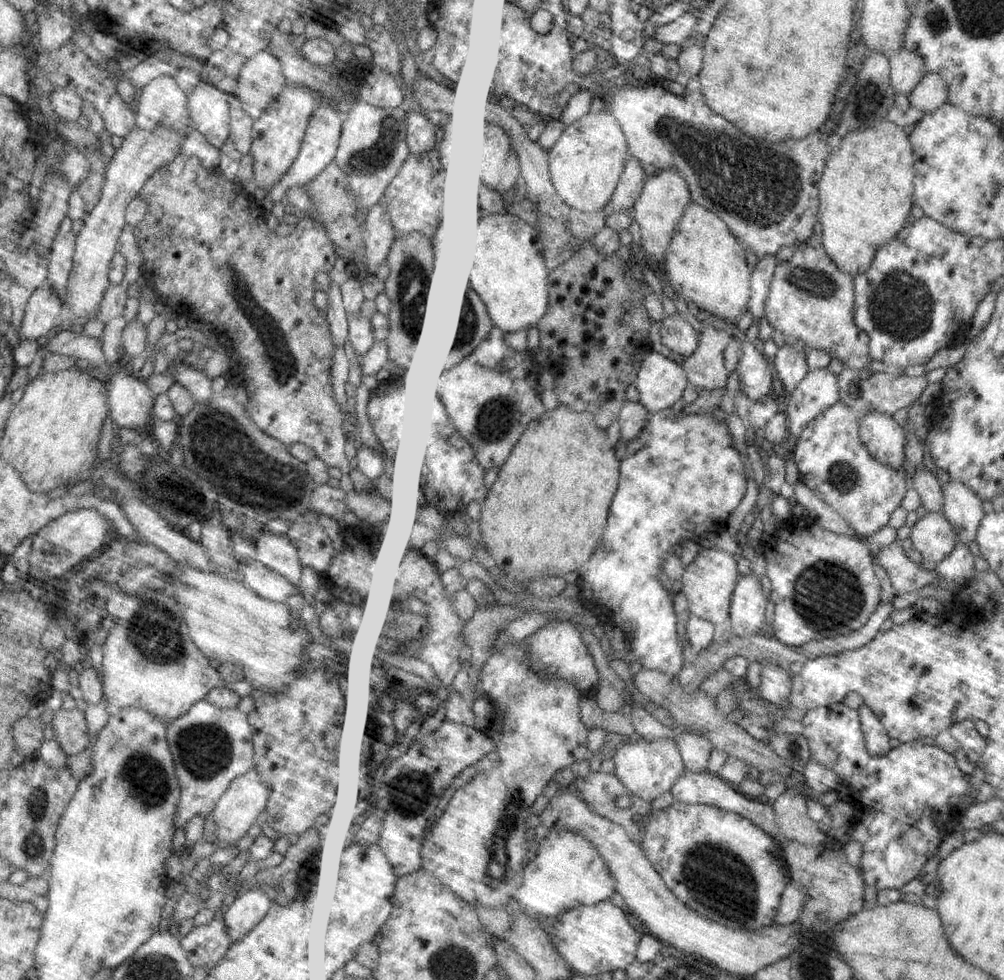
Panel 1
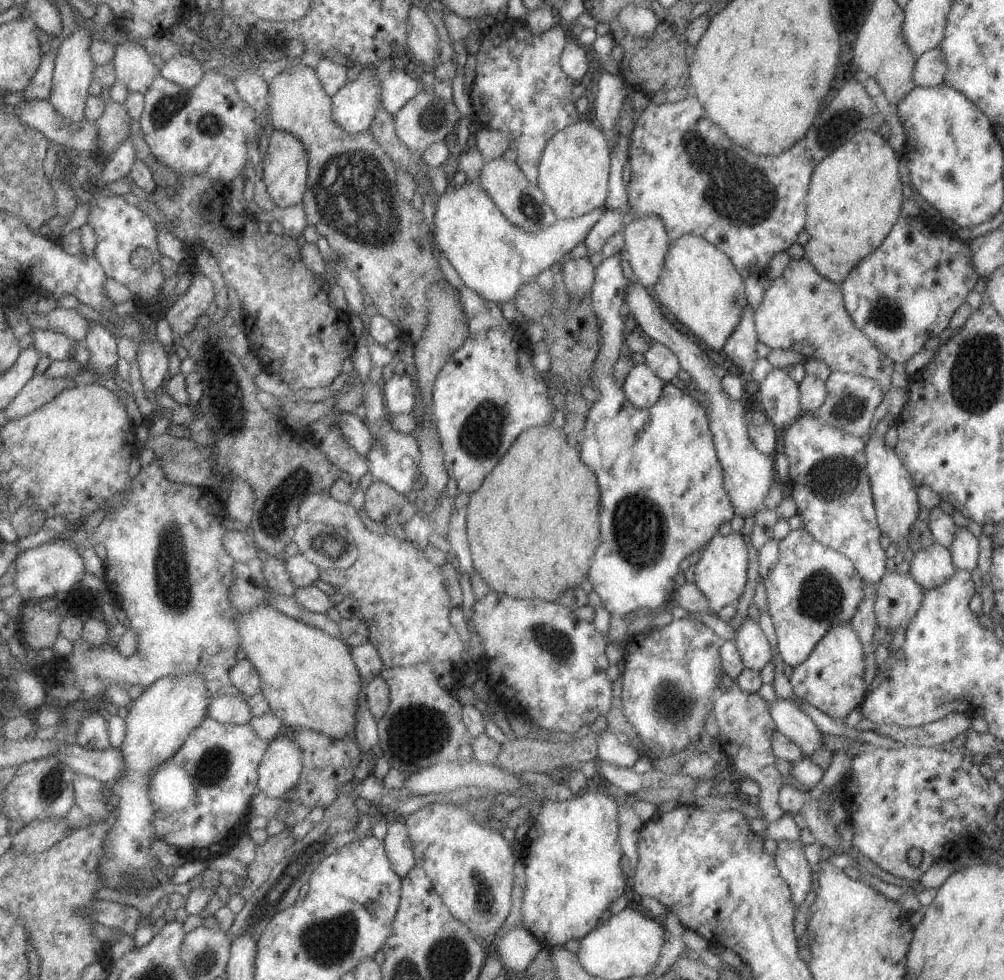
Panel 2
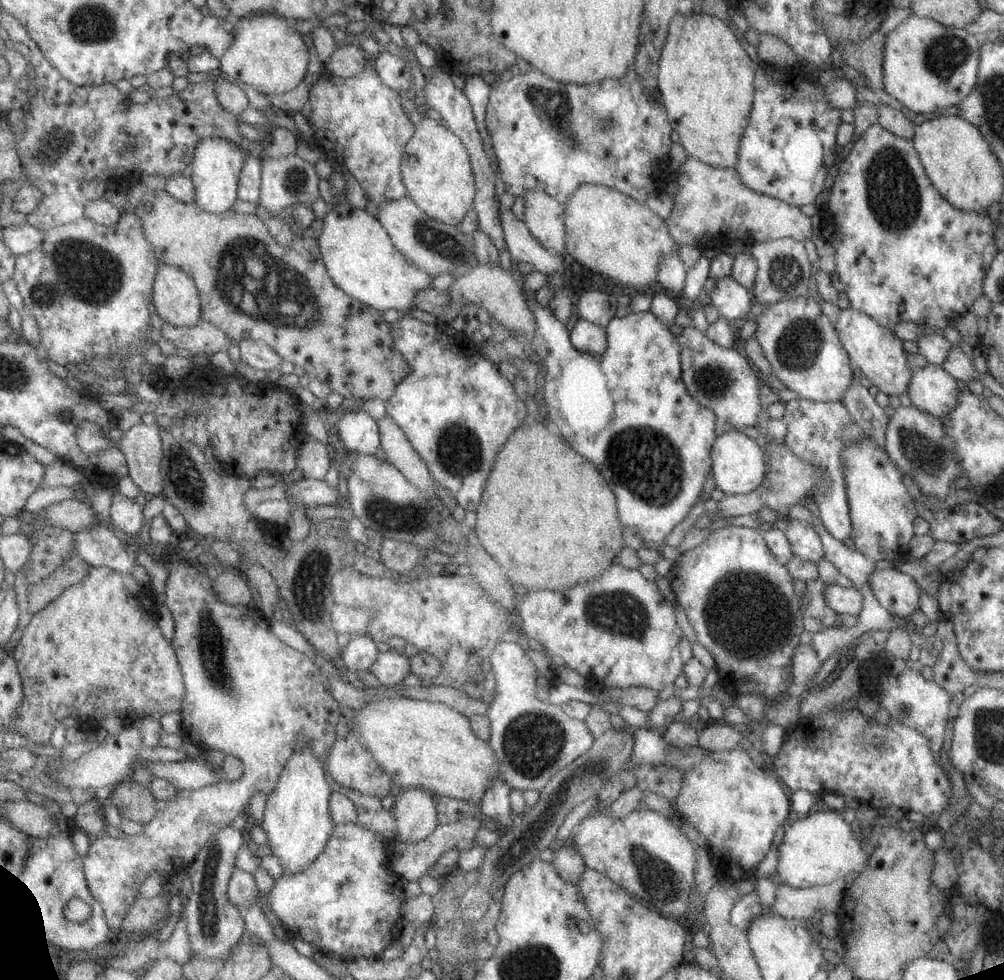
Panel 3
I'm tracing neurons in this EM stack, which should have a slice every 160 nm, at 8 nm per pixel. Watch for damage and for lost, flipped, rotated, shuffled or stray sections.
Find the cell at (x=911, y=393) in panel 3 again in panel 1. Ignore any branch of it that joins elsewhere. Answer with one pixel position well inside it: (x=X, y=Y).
(x=932, y=536)

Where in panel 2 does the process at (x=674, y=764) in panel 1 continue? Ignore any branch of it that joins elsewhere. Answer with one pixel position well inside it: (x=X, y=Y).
(x=609, y=750)

